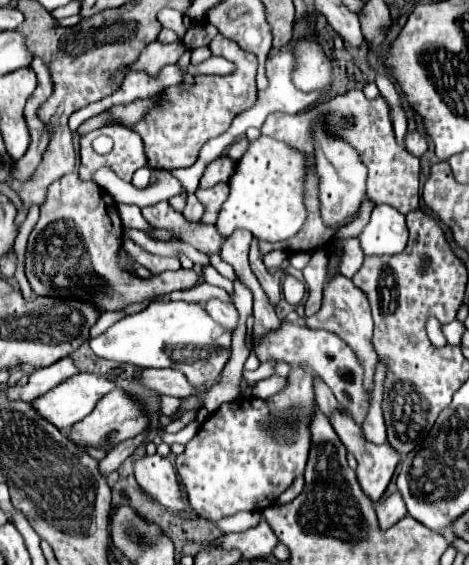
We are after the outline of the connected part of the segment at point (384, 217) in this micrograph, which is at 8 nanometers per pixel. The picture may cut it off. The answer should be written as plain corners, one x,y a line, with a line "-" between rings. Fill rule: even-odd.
387,204
375,206
369,224
359,236
361,248
367,256
397,254
407,246
407,238
409,230
405,224
405,216

